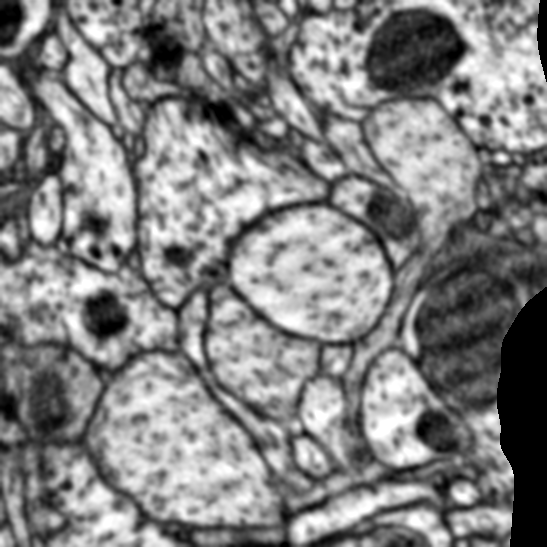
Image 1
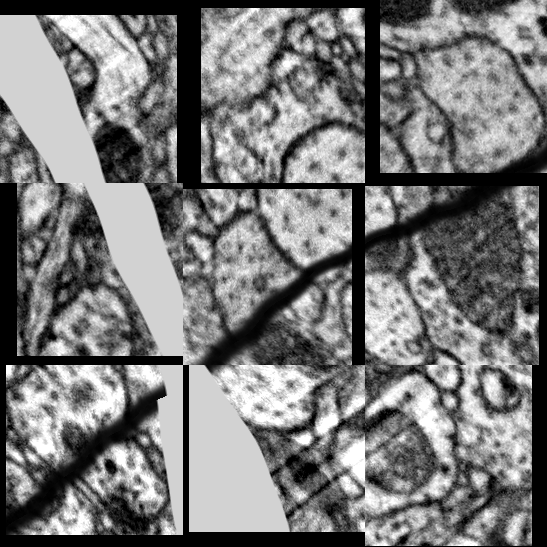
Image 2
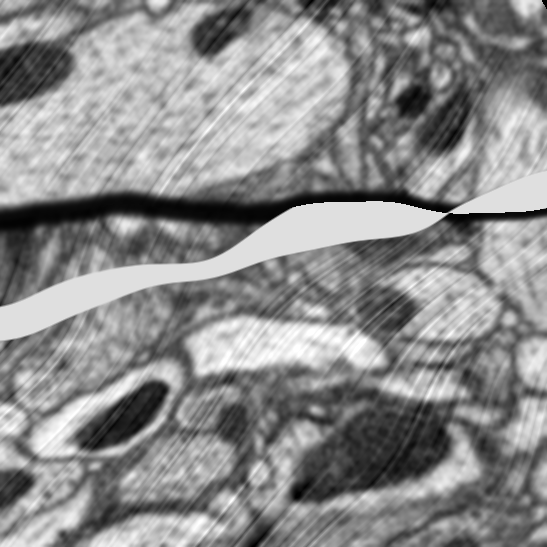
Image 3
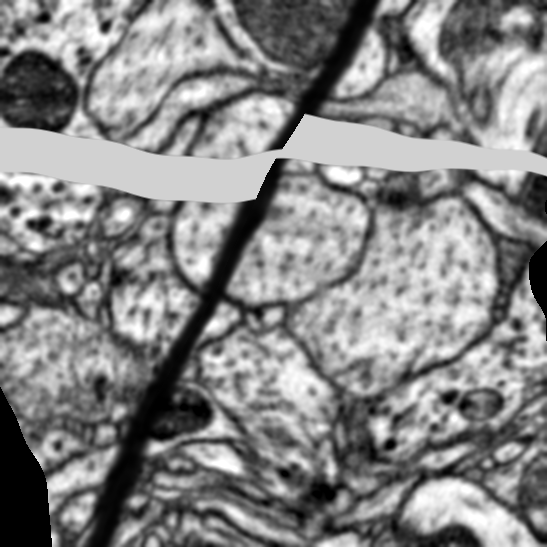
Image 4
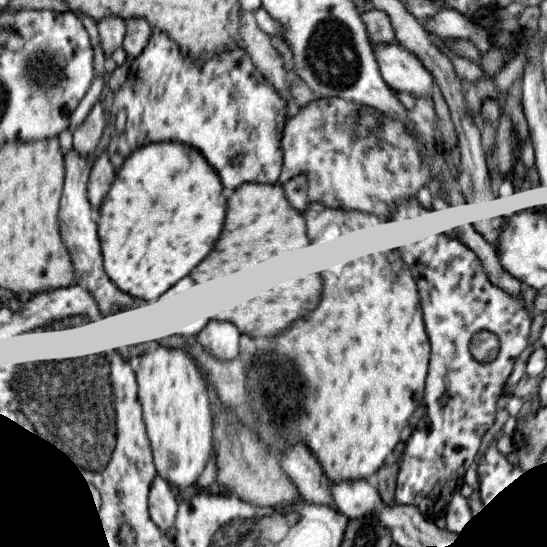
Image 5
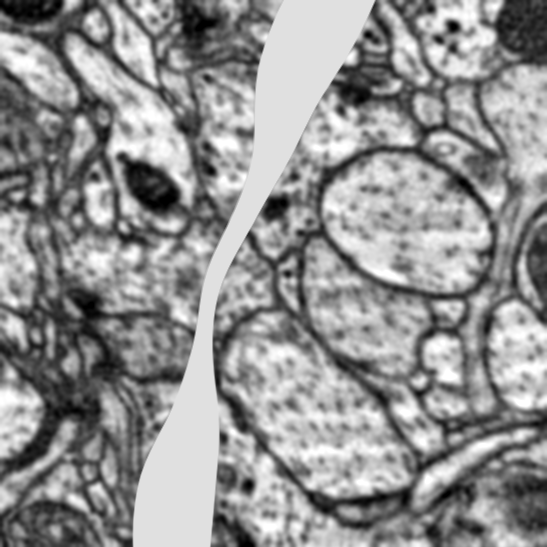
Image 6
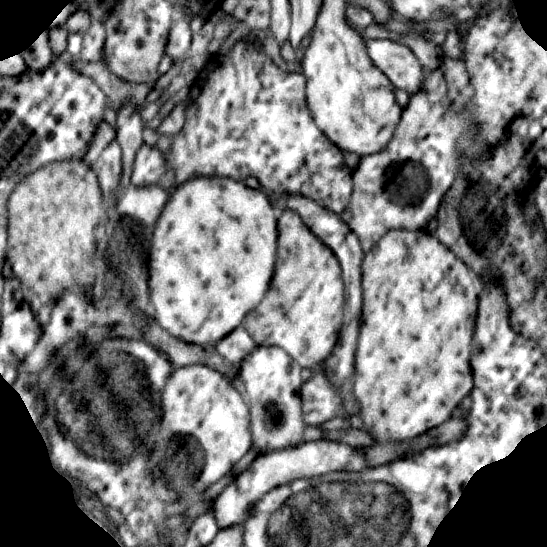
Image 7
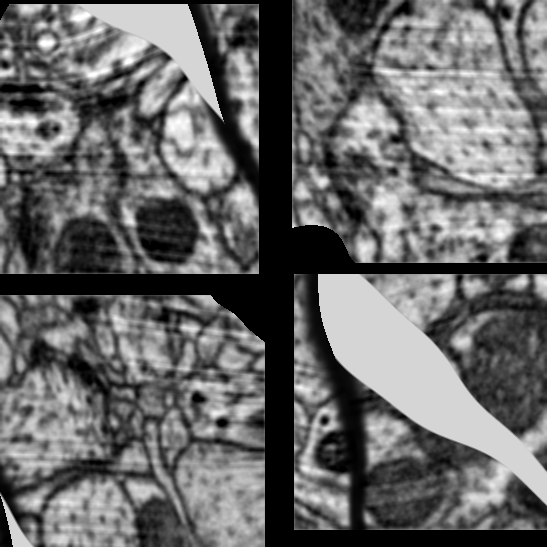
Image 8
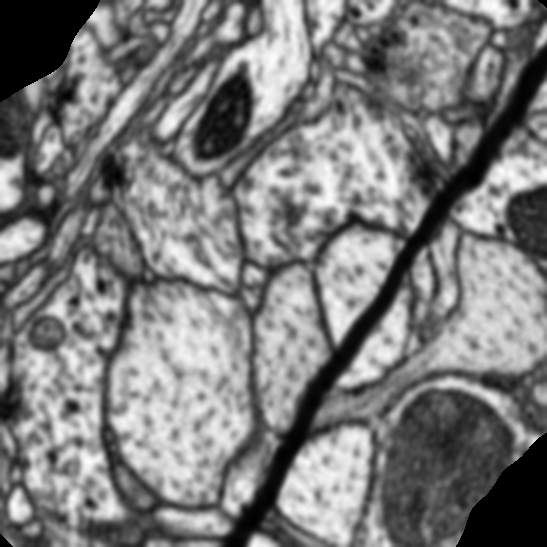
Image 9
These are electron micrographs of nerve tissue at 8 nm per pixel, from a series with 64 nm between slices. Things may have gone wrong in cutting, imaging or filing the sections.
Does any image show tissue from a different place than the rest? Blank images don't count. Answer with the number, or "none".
3

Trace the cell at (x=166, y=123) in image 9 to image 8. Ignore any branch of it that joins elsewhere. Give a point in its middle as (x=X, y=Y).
(x=155, y=93)

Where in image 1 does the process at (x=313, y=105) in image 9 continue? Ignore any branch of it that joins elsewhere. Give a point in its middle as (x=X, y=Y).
(x=132, y=116)

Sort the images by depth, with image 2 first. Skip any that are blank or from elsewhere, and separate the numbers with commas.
2, 5, 4, 9, 6, 1, 7, 8

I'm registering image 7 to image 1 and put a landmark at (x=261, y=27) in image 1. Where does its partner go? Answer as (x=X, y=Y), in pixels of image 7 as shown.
(x=110, y=44)

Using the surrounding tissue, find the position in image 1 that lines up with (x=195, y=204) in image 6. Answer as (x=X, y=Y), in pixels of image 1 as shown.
(x=126, y=245)

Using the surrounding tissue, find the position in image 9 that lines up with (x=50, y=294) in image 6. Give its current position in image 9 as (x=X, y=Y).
(x=95, y=144)

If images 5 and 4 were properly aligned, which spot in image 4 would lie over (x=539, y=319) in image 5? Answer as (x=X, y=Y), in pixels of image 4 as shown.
(x=486, y=453)

